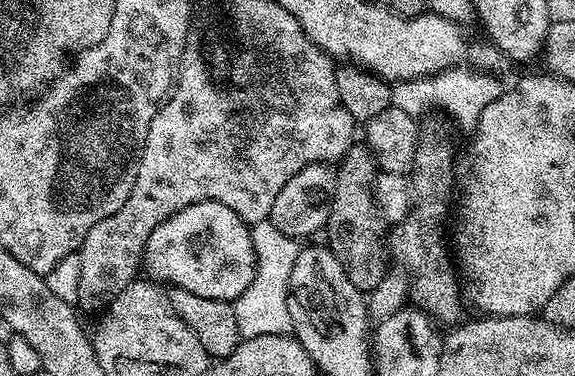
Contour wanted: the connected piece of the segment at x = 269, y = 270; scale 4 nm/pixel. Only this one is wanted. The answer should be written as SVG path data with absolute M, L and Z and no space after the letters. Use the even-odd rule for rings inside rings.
M270 218L250 225L251 237L255 250L255 277L249 286L245 286L245 294L241 294L235 301L237 326L239 335L244 340L261 338L263 332L291 332L289 318L289 278L293 274L293 264L301 247L300 241L294 236L283 234L277 230Z

